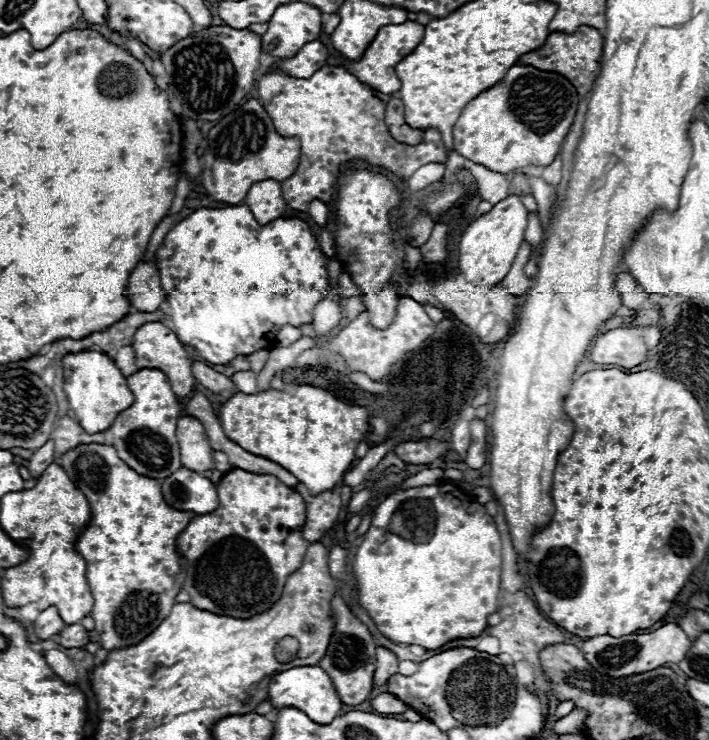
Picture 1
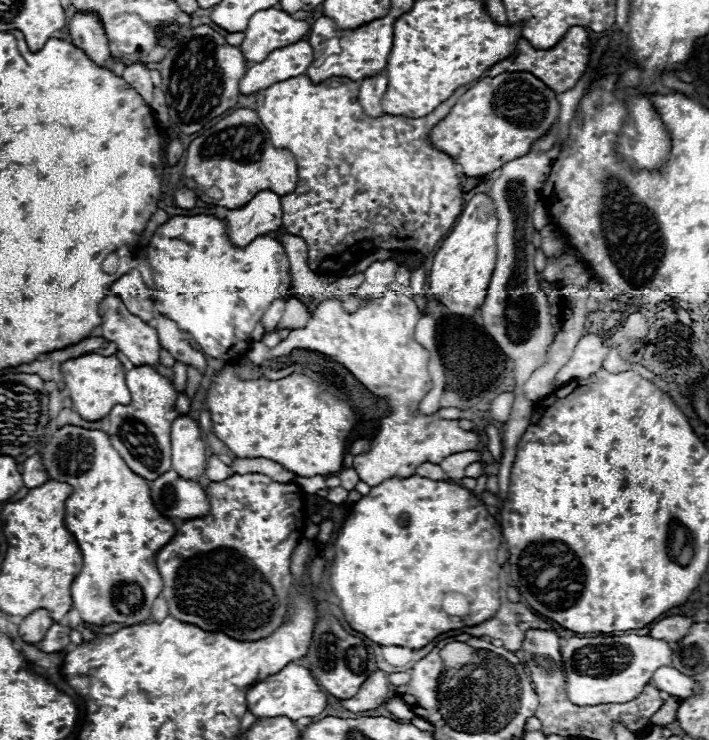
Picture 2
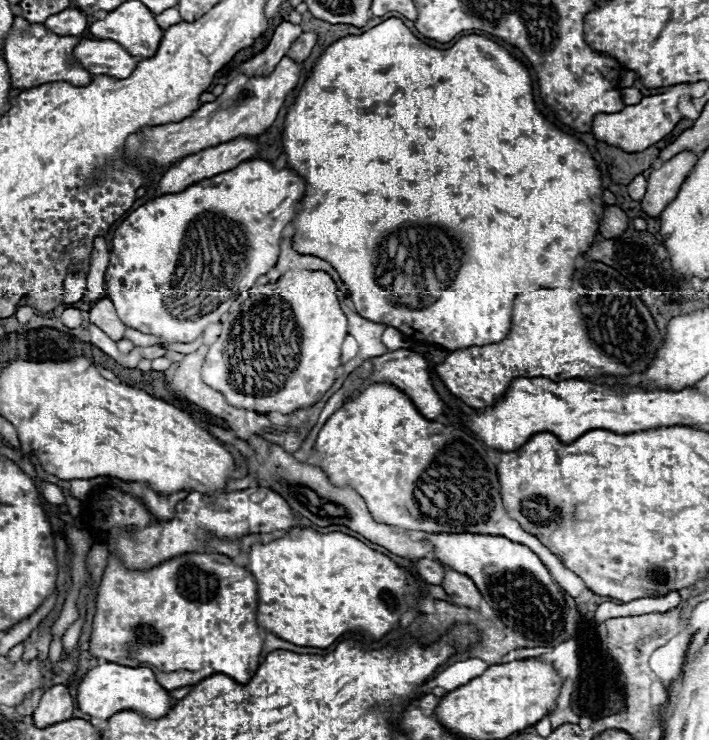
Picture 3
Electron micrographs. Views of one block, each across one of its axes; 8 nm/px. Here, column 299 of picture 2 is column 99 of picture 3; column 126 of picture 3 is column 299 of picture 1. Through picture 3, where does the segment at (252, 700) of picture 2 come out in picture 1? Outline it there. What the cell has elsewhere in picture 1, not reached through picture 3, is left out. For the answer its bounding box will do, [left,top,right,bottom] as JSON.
[268,666,344,724]

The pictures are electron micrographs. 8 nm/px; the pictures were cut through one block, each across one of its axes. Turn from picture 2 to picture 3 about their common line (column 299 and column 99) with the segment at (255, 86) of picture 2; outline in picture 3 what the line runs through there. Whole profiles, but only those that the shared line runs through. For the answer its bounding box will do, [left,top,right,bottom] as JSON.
[74,38,140,76]

